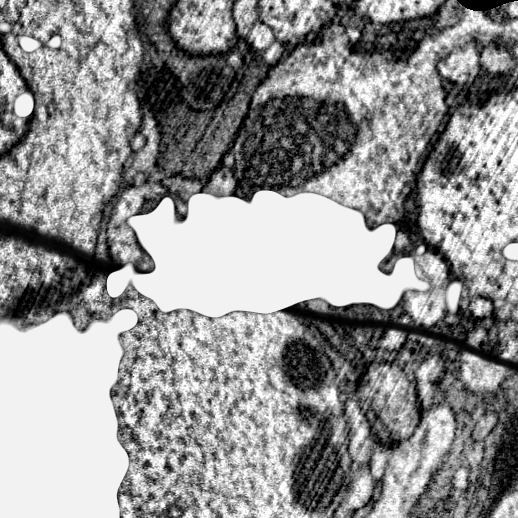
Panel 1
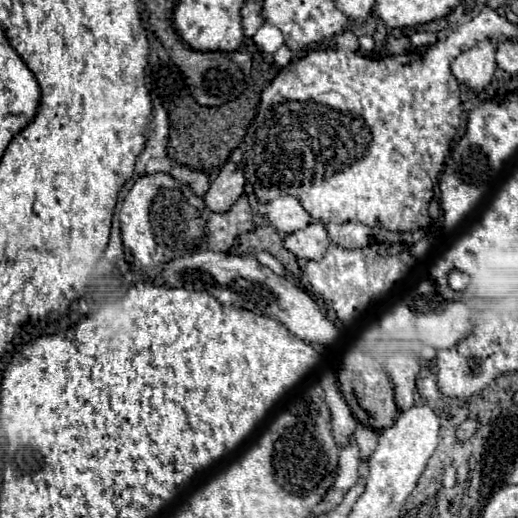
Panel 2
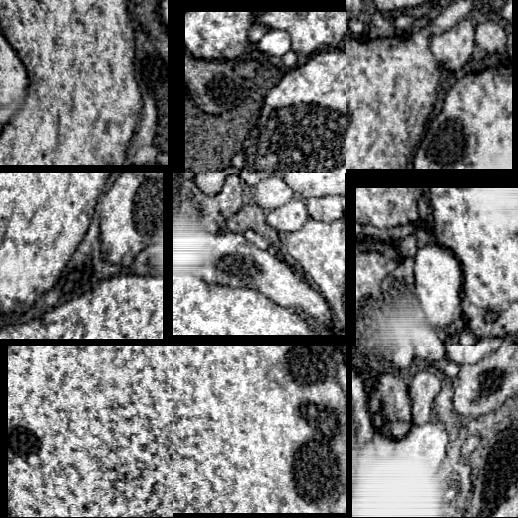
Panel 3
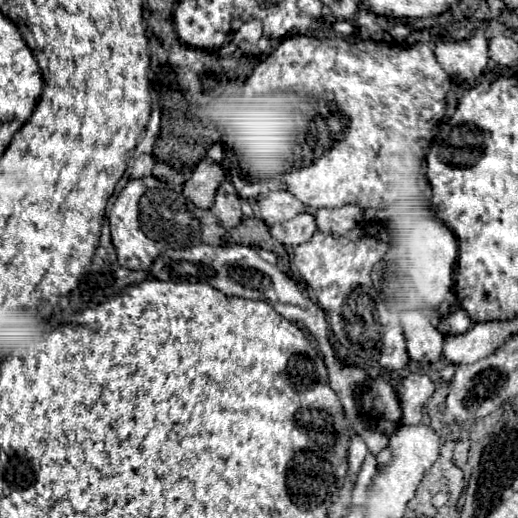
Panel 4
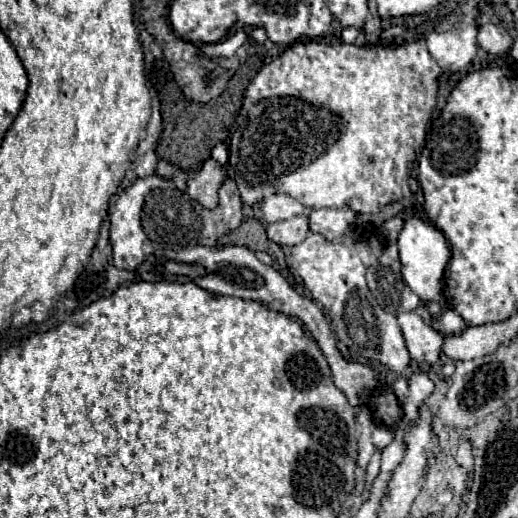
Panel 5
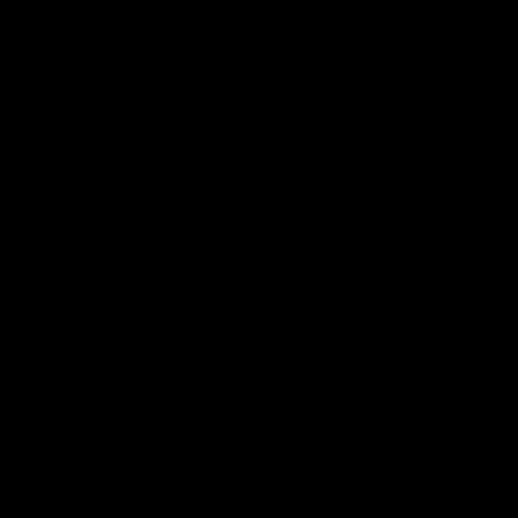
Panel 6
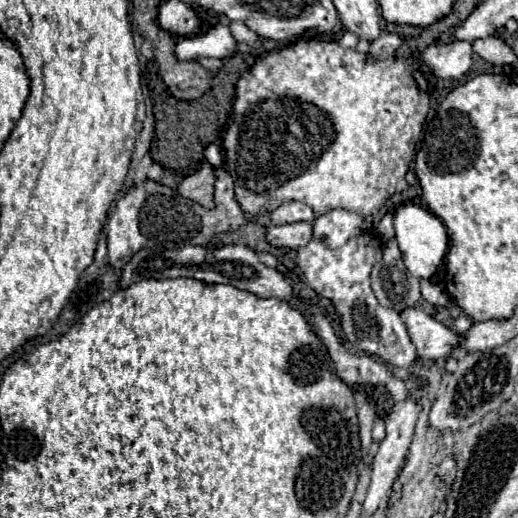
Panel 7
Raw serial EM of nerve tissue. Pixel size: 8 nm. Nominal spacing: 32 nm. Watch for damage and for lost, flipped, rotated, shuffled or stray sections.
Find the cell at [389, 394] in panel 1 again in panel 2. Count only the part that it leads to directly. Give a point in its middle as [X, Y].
[365, 385]

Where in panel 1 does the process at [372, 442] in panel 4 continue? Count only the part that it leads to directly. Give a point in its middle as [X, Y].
[381, 455]

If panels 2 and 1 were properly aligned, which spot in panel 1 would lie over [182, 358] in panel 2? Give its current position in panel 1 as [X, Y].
[173, 331]

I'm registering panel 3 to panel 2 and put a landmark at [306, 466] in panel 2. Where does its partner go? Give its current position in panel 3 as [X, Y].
[320, 474]

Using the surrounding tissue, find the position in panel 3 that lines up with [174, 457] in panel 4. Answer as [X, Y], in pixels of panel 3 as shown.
[176, 434]

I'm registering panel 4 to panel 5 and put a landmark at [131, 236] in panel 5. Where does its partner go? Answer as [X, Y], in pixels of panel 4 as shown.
[131, 238]

